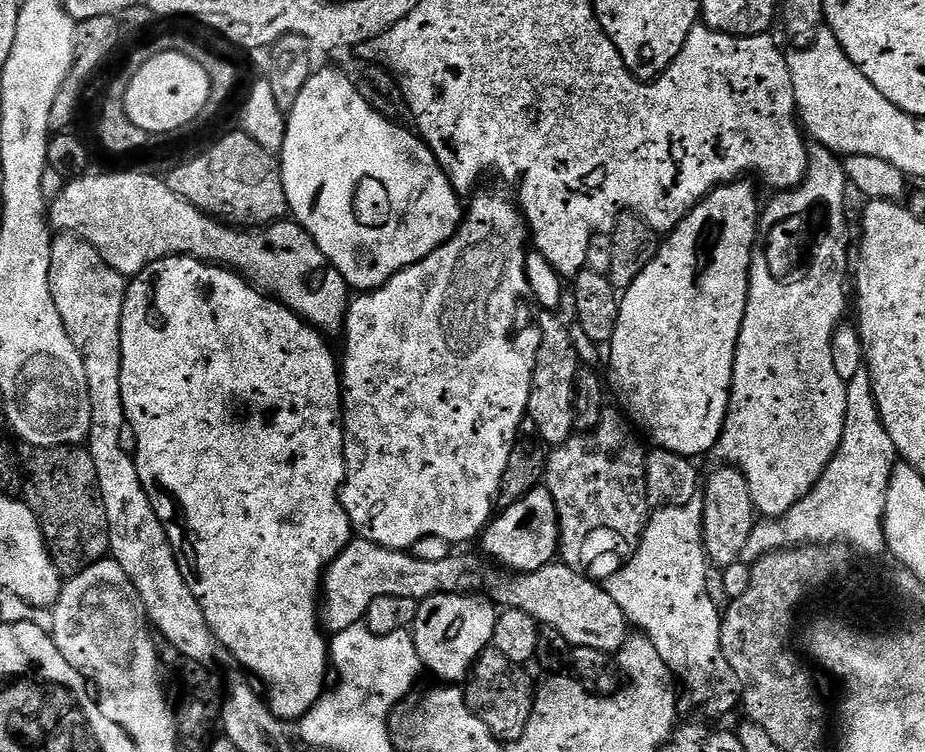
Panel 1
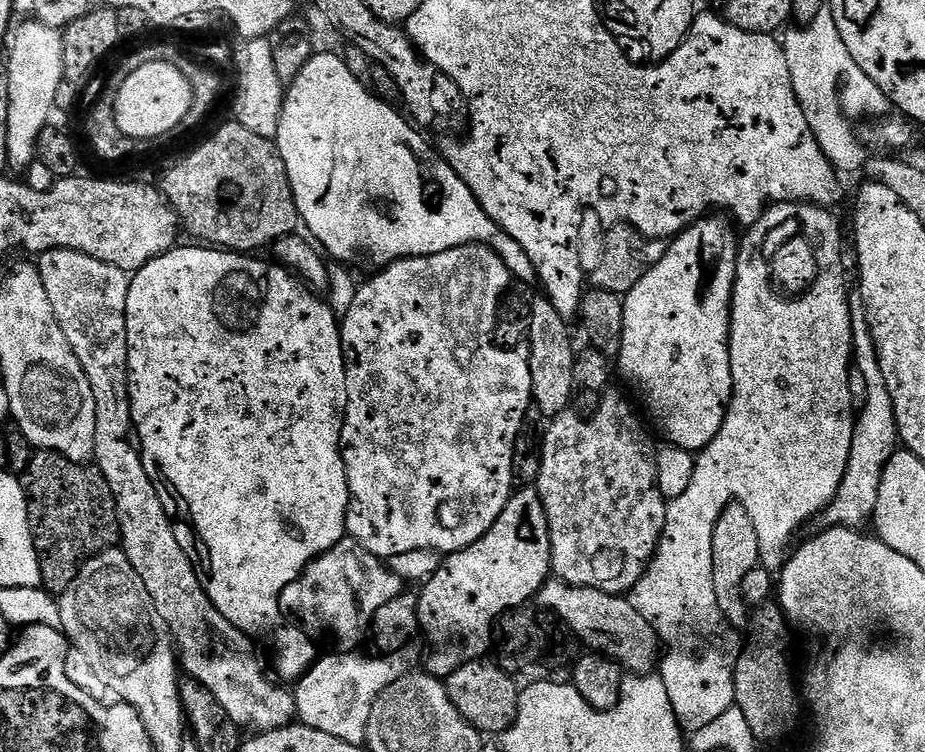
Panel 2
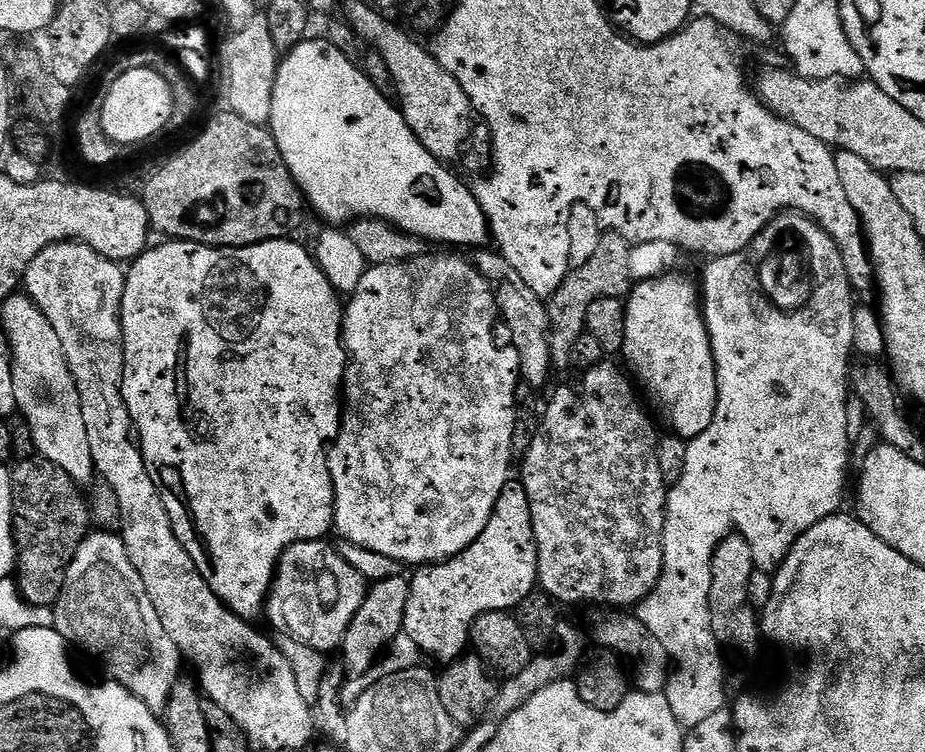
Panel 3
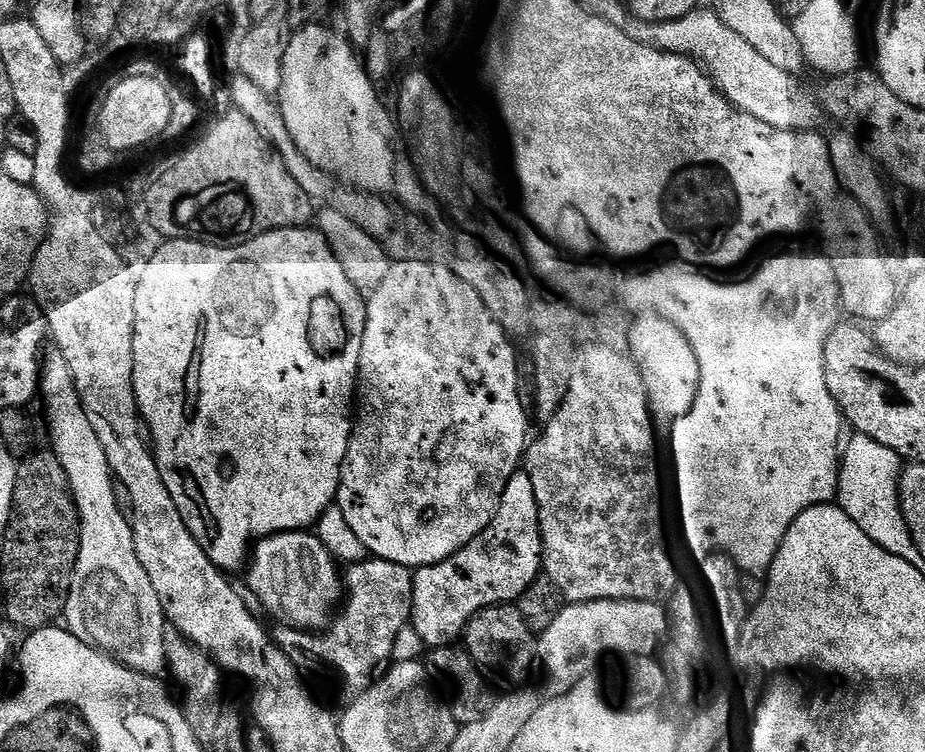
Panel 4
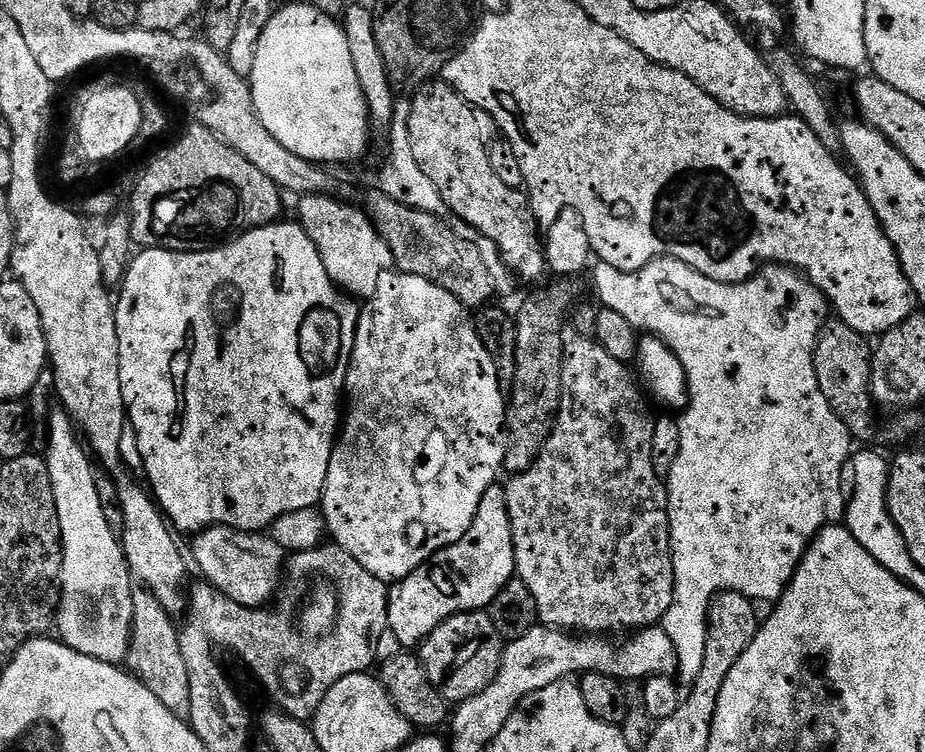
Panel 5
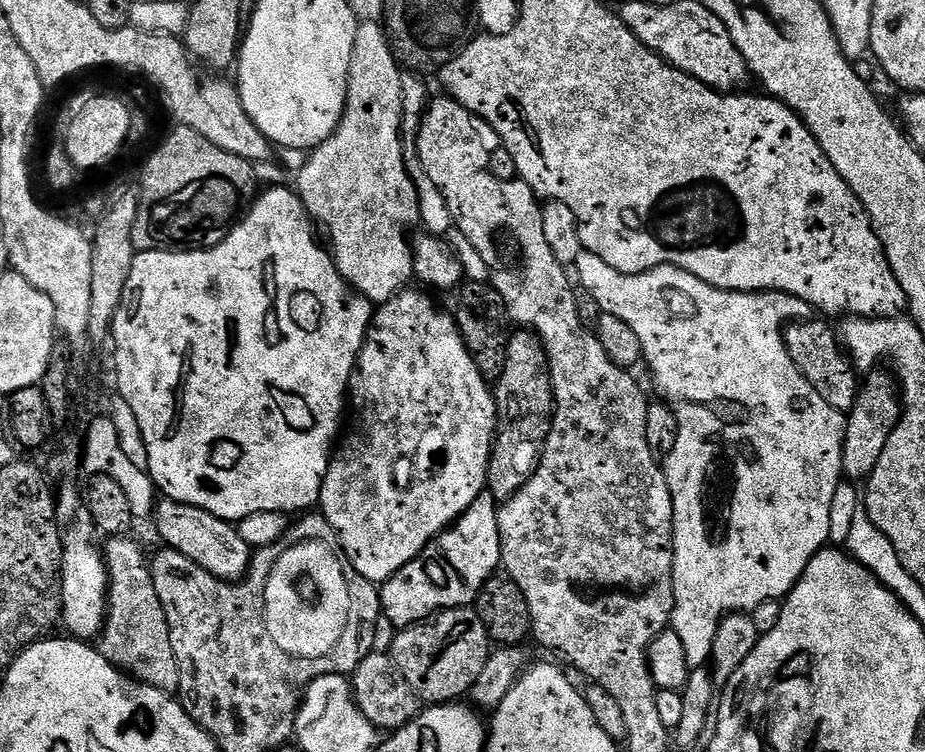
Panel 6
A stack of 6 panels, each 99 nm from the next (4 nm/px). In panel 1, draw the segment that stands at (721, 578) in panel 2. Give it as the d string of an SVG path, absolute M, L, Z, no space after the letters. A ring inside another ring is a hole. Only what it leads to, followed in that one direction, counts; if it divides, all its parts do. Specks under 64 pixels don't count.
M720 466L720 469L709 480L707 477L706 483L702 488L702 503L704 506L702 517L704 525L704 549L707 552L709 561L715 567L717 564L717 569L723 570L730 567L732 563L739 561L742 550L746 550L746 542L750 539L750 530L754 530L758 519L756 503L750 494L750 486L746 482L744 475L731 466Z

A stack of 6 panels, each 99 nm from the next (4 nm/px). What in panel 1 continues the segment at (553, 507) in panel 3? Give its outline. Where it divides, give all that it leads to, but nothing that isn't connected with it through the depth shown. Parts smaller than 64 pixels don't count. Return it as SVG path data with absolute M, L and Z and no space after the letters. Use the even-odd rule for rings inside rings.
M605 411L597 428L592 432L574 434L566 443L555 445L549 451L543 479L550 498L554 498L560 523L559 559L567 568L573 568L575 572L591 577L597 582L605 581L608 576L623 567L625 561L631 559L639 548L640 539L650 517L650 505L646 494L648 458L646 447L644 448L645 441L638 435L629 417L623 411L615 411Z

